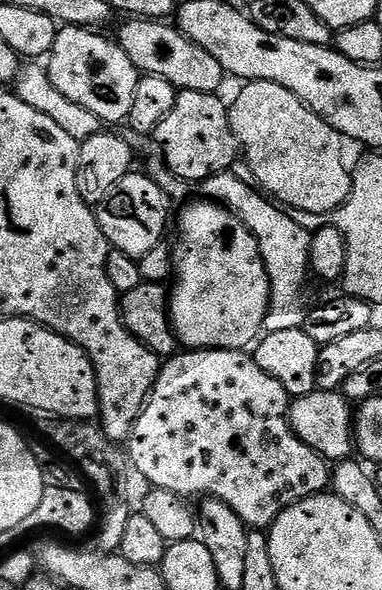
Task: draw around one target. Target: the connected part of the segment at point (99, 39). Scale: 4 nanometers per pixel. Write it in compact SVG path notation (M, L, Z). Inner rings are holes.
M63 26L45 62L47 75L53 80L53 88L69 96L73 104L89 108L105 124L126 123L129 108L133 108L133 96L137 93L140 70L133 60L125 56L118 41L109 39L103 32L82 26Z

